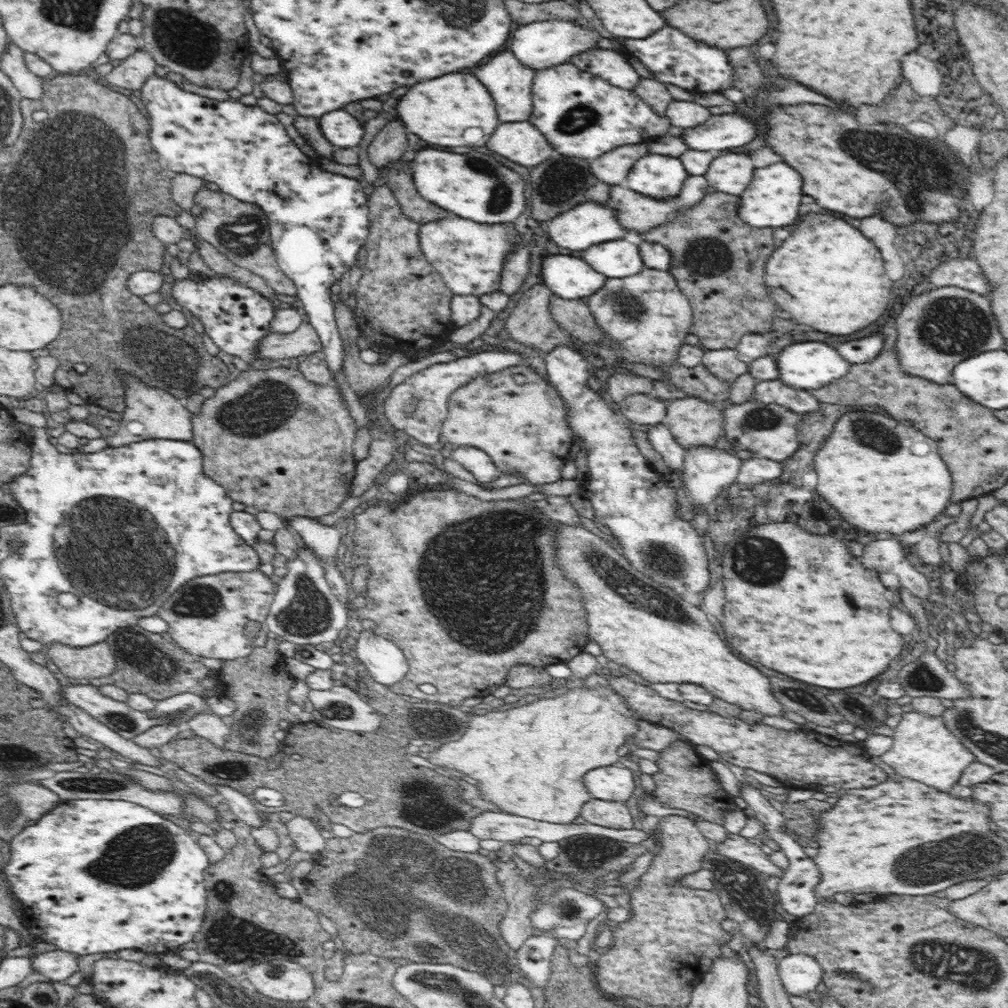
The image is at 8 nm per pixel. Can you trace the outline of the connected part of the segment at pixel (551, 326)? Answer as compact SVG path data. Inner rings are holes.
M544 282L535 284L527 290L522 290L521 298L519 298L517 304L513 305L506 319L504 336L548 353L554 350L556 346L560 346L560 344L579 352L578 346L570 339L570 335L552 319L550 300L553 296L552 290L546 287Z

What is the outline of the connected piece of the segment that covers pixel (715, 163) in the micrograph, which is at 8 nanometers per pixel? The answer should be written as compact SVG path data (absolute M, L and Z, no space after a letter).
M728 154L718 156L712 160L705 176L708 179L711 191L720 191L738 196L744 186L750 184L754 174L754 164L744 154Z

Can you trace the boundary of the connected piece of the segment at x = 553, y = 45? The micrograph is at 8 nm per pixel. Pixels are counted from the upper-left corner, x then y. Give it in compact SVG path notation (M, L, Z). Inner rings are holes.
M550 20L550 22L534 22L528 26L520 26L513 33L514 38L510 44L510 50L526 66L534 70L546 67L558 66L564 63L571 63L571 59L578 54L600 48L598 40L602 38L596 29L578 26L574 22L564 20Z

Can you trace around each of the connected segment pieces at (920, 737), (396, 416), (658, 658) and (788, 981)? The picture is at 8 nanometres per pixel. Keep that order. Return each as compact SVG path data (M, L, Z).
M918 711L903 713L900 722L893 728L893 745L888 752L881 756L881 759L894 768L896 774L902 777L924 783L938 789L939 791L954 794L958 788L957 782L963 770L975 760L974 754L966 748L962 741L948 729L942 717L934 717Z
M482 351L468 357L457 358L446 363L438 363L425 368L401 384L396 385L384 400L384 414L397 432L428 445L442 443L442 424L448 414L448 399L452 392L471 380L492 374L512 366L522 366L522 356L511 351Z
M554 521L554 526L557 532L556 563L560 564L564 575L580 587L580 597L588 619L588 638L600 645L602 654L609 660L628 667L632 671L632 677L643 683L696 684L742 710L760 712L763 716L784 716L787 708L774 697L770 680L760 670L756 670L754 666L750 668L750 664L742 662L730 652L724 638L720 638L716 628L710 624L711 617L701 606L695 607L687 603L676 591L636 570L618 550L616 542L603 540L586 530L582 524L568 526Z
M789 954L778 961L777 973L790 995L806 996L823 980L823 968L807 954Z

